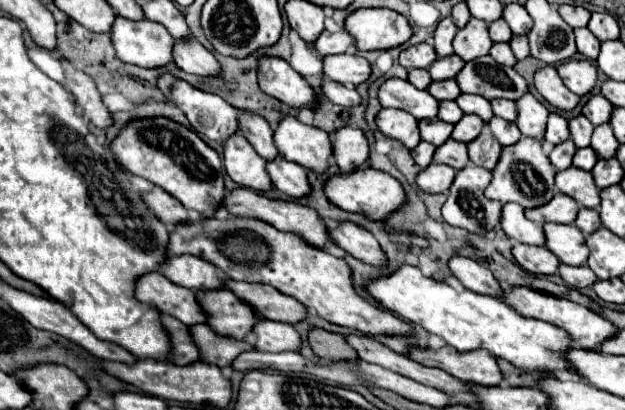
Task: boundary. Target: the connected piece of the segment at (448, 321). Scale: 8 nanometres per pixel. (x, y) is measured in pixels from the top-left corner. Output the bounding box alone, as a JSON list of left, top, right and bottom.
[368,265,576,375]

